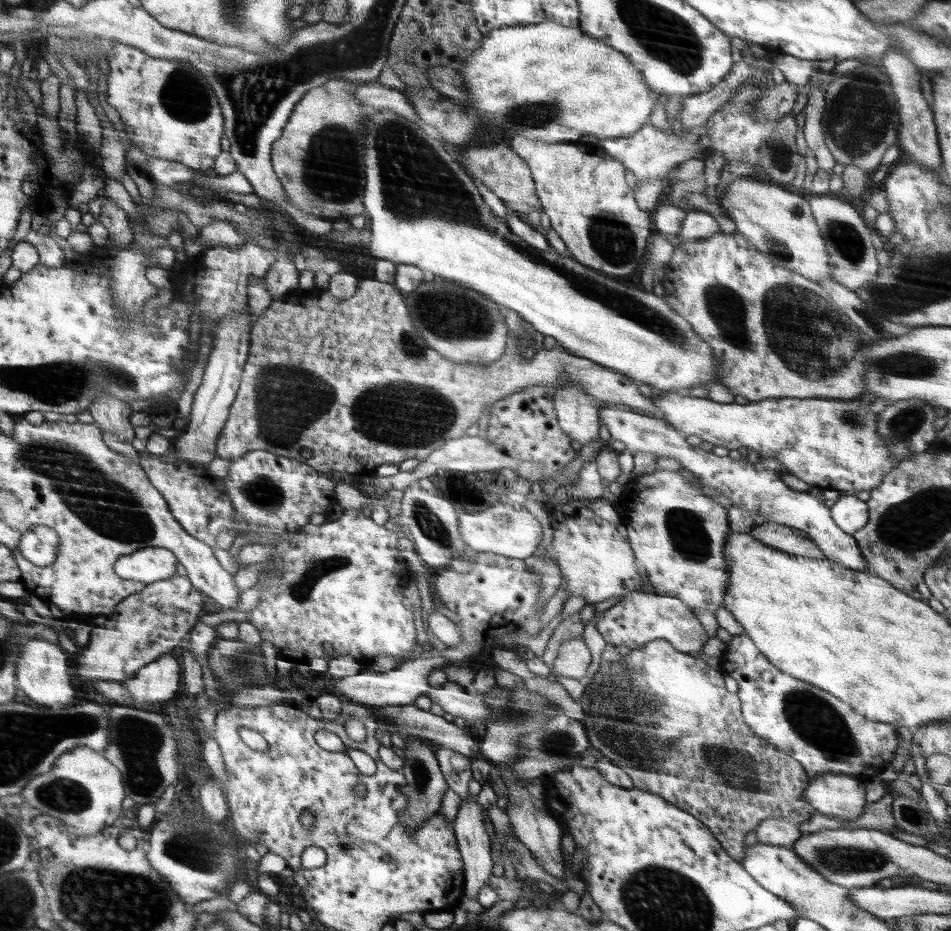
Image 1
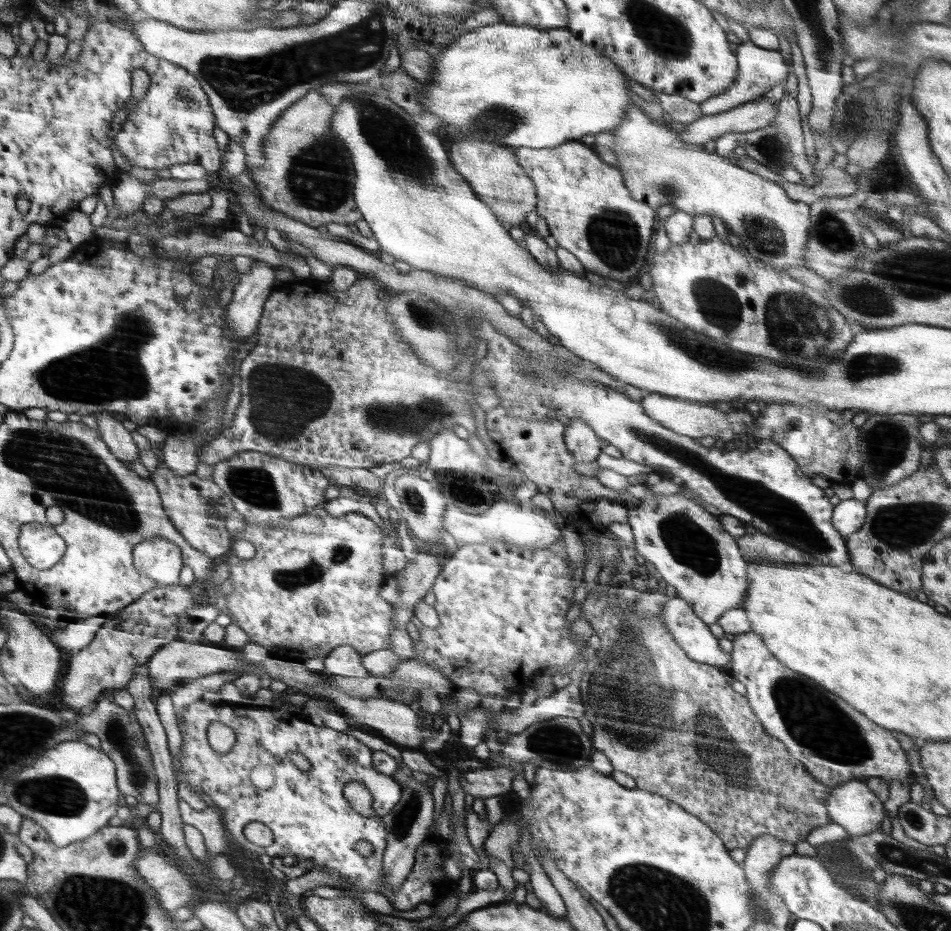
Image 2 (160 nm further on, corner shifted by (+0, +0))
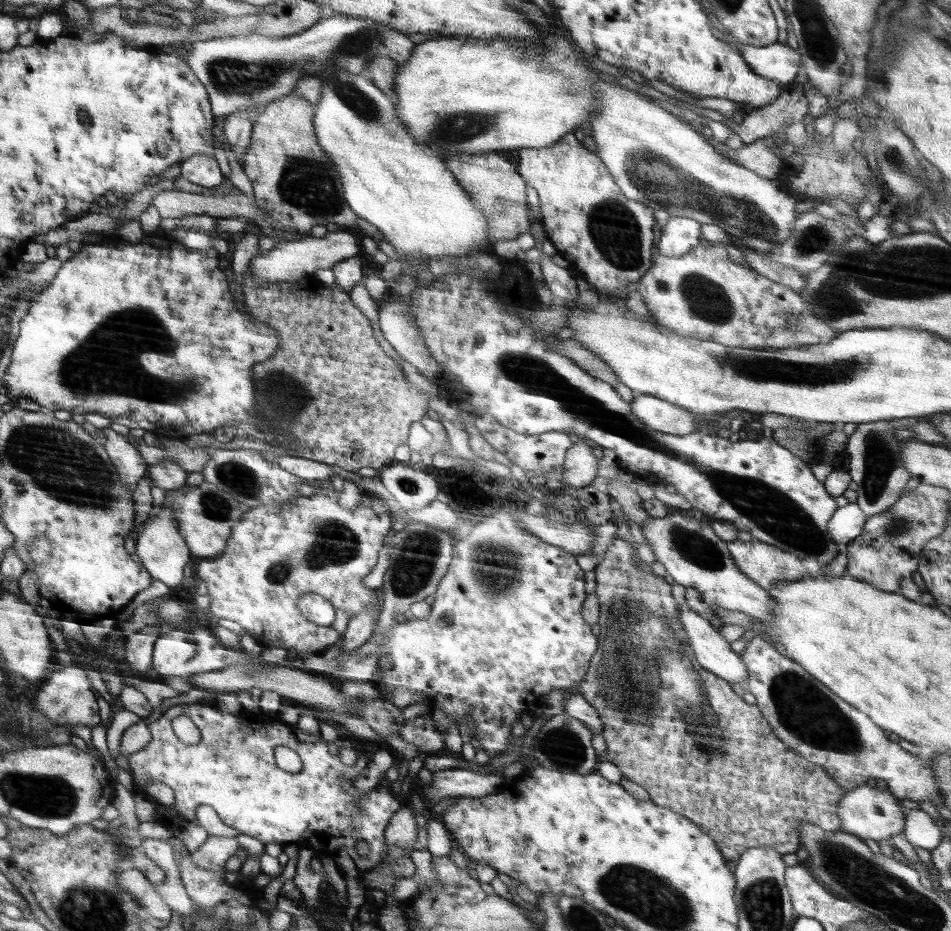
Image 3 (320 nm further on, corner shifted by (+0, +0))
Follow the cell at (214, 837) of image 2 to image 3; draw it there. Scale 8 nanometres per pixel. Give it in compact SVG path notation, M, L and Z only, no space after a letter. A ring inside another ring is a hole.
M208 834L206 842L191 852L193 863L200 868L225 874L226 860L234 855L240 843L236 837L223 837Z

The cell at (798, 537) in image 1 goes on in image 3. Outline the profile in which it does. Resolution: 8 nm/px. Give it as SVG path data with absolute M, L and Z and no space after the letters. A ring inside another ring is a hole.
M736 539L728 543L727 546L734 565L764 590L768 591L777 582L800 580L808 575L804 562L800 561L798 557L759 540L753 539L749 542L743 542Z

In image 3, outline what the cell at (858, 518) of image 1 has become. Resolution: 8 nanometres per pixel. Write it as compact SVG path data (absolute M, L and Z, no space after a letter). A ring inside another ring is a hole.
M848 503L834 512L828 522L828 532L837 546L843 548L863 530L867 517L856 503Z

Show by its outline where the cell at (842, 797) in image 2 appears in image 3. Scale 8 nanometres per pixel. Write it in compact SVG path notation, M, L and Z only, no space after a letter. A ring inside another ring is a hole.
M857 786L852 792L847 791L838 807L838 816L841 818L840 830L863 840L871 838L877 842L885 838L891 840L894 834L903 832L905 813L906 809L888 789L879 790L870 786Z

